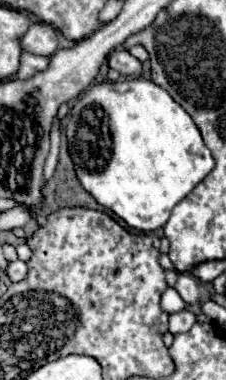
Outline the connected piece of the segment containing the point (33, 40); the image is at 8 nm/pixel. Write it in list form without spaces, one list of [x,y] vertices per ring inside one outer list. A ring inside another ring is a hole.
[[[33,22],[21,38],[21,48],[37,56],[51,56],[57,50],[57,30],[49,24]]]

